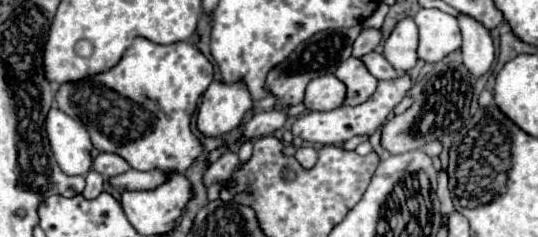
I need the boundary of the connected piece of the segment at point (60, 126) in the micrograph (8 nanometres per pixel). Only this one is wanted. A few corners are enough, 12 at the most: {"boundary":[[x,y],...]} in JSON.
{"boundary":[[52,107],[46,133],[66,175],[92,169],[90,135]]}

